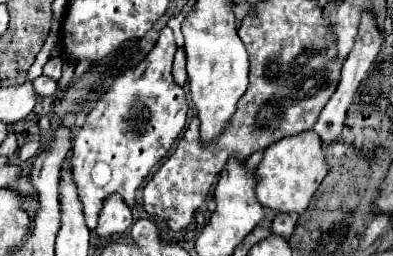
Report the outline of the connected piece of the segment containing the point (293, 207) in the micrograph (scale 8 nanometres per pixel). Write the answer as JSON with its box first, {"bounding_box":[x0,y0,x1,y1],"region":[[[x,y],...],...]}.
{"bounding_box":[256,130,328,214],"region":[[[306,130],[282,138],[266,148],[262,162],[258,164],[258,176],[262,178],[256,186],[256,196],[264,208],[276,212],[302,214],[308,208],[314,192],[318,190],[326,174],[328,174],[328,166],[322,152],[322,140],[318,140],[318,134],[314,130]]]}

